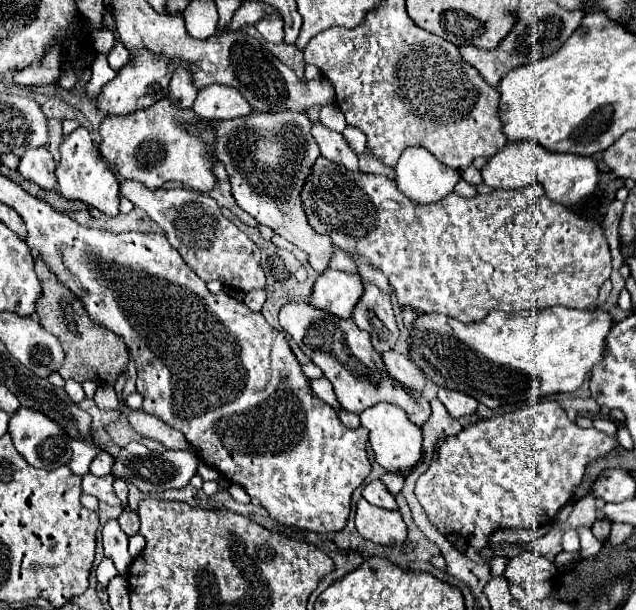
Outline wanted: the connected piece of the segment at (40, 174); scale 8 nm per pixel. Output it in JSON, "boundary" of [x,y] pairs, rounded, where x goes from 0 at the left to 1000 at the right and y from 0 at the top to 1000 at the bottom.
{"boundary":[[[63,241],[63,244],[47,244],[31,257],[31,270],[25,277],[38,293],[53,297],[66,310],[85,310],[88,307],[88,270],[82,254]]]}

